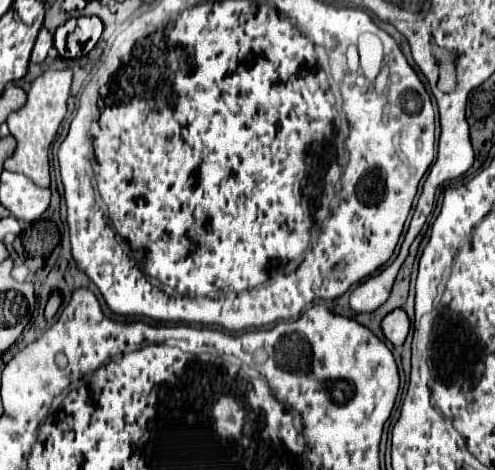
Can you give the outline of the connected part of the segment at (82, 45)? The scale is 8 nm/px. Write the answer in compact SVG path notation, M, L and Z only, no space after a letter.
M78 17L74 29L60 29L56 33L56 49L64 59L78 59L92 51L102 35L102 21L98 17Z

